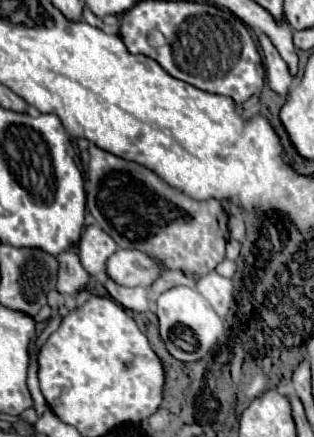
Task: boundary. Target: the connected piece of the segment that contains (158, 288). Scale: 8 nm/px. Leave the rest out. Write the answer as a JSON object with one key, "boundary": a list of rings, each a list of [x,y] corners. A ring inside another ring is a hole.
{"boundary":[[[167,270],[165,274],[161,274],[161,278],[153,284],[153,292],[155,294],[163,294],[165,290],[169,288],[175,288],[175,286],[193,286],[193,276],[181,272],[181,270]]]}

